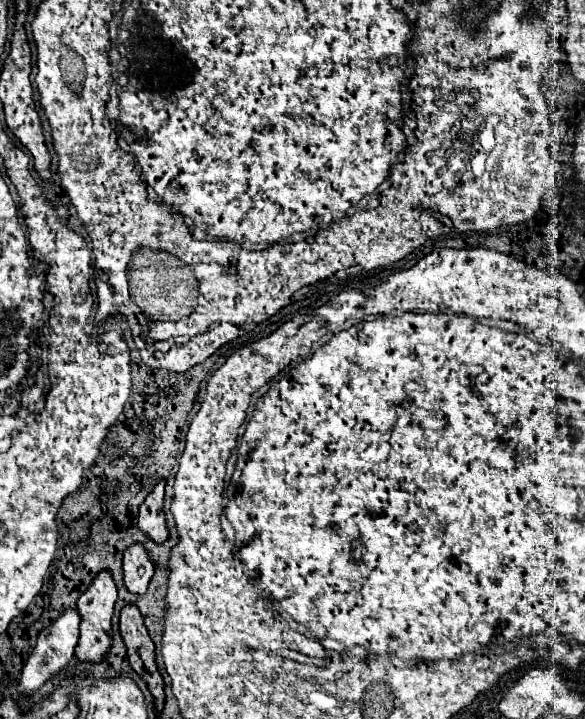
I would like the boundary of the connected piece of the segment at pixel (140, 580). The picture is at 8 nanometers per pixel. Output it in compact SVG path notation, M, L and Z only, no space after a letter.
M140 544L128 546L124 552L124 586L130 594L142 596L148 590L148 582L154 574L154 564L148 558L148 552Z

